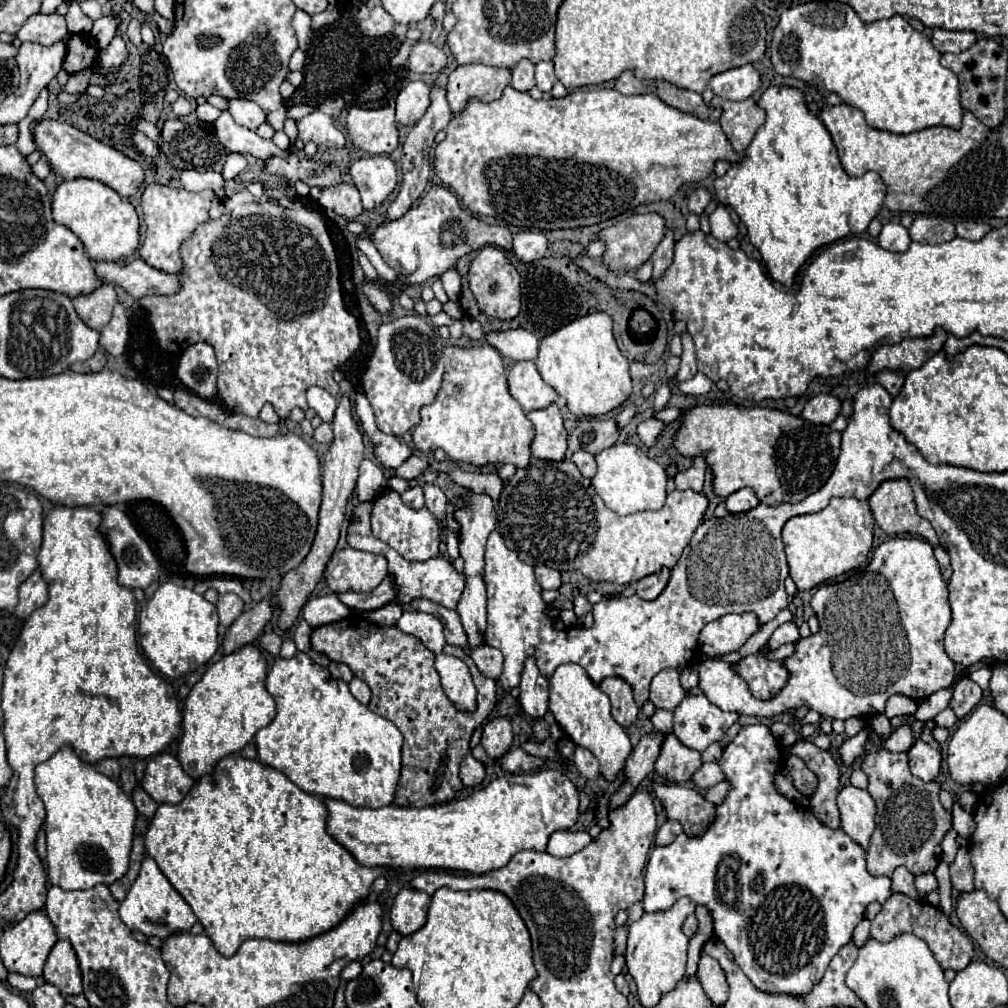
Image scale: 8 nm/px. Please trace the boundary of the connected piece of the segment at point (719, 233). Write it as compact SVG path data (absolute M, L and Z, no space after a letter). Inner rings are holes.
M718 206L712 214L710 214L710 226L712 226L712 236L720 242L728 242L738 234L736 224L732 222L728 210L724 206Z

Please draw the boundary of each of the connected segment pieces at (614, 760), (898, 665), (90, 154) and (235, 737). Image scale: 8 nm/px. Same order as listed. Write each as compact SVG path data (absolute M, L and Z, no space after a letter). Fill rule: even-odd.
M562 664L550 678L550 712L564 730L564 734L582 748L588 748L600 762L600 774L614 782L618 772L624 770L626 758L632 752L630 738L624 728L610 714L608 696L588 678L586 670L578 664Z
M892 538L882 542L870 560L870 564L856 576L848 576L842 582L826 584L816 590L810 602L820 620L820 632L816 636L800 638L796 652L786 658L790 672L788 684L770 700L758 700L750 694L748 684L722 660L704 660L698 664L704 696L724 712L738 712L744 716L776 716L788 708L808 706L826 718L848 720L852 716L868 720L874 714L882 714L886 700L894 694L904 694L914 702L926 700L930 694L948 688L954 682L954 662L944 652L944 632L952 622L948 586L942 580L932 546L922 538ZM888 590L892 592L896 606L888 606Z
M38 120L34 126L34 144L42 152L42 156L48 160L54 174L58 174L62 180L74 180L74 178L94 178L102 184L116 190L122 198L130 198L136 194L138 186L144 182L144 170L138 162L126 158L122 152L114 150L112 146L106 146L92 136L80 132L78 128L56 122L56 120Z
M244 644L240 650L210 664L202 680L190 690L184 704L182 736L178 744L178 760L188 776L198 780L204 774L212 774L220 758L242 750L260 728L274 720L276 704L264 684L266 668L268 662L262 650L256 644Z

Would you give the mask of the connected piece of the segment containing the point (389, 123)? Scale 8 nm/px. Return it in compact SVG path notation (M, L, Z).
M350 108L346 116L346 130L352 142L368 154L392 154L398 146L398 126L394 108Z

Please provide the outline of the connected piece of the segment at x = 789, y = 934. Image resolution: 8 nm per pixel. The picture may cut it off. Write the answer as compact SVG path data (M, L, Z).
M756 724L756 726L746 726L738 732L738 736L724 748L722 758L718 760L720 768L724 770L726 778L732 782L732 790L728 792L726 800L718 806L718 816L714 820L714 824L708 828L708 832L700 838L688 838L686 834L680 834L672 844L668 846L656 846L650 854L650 860L646 864L646 874L644 874L644 882L646 882L646 892L642 898L642 906L644 912L658 912L658 910L668 910L678 898L688 896L692 902L696 904L704 904L712 918L714 918L714 934L716 938L732 952L734 962L742 968L742 972L752 980L752 984L764 992L774 992L774 994L808 994L812 990L812 986L816 982L820 982L820 978L826 972L826 966L830 964L832 956L852 940L852 930L856 928L856 924L862 920L864 910L870 902L886 902L892 894L890 890L890 876L872 876L866 870L866 852L862 850L862 846L858 846L850 836L846 836L842 830L830 830L828 826L820 824L816 820L816 816L810 810L804 810L796 804L792 804L788 798L784 798L782 794L776 792L774 788L774 774L778 770L778 764L782 762L782 752L780 752L780 744L774 740L770 726L764 724Z

